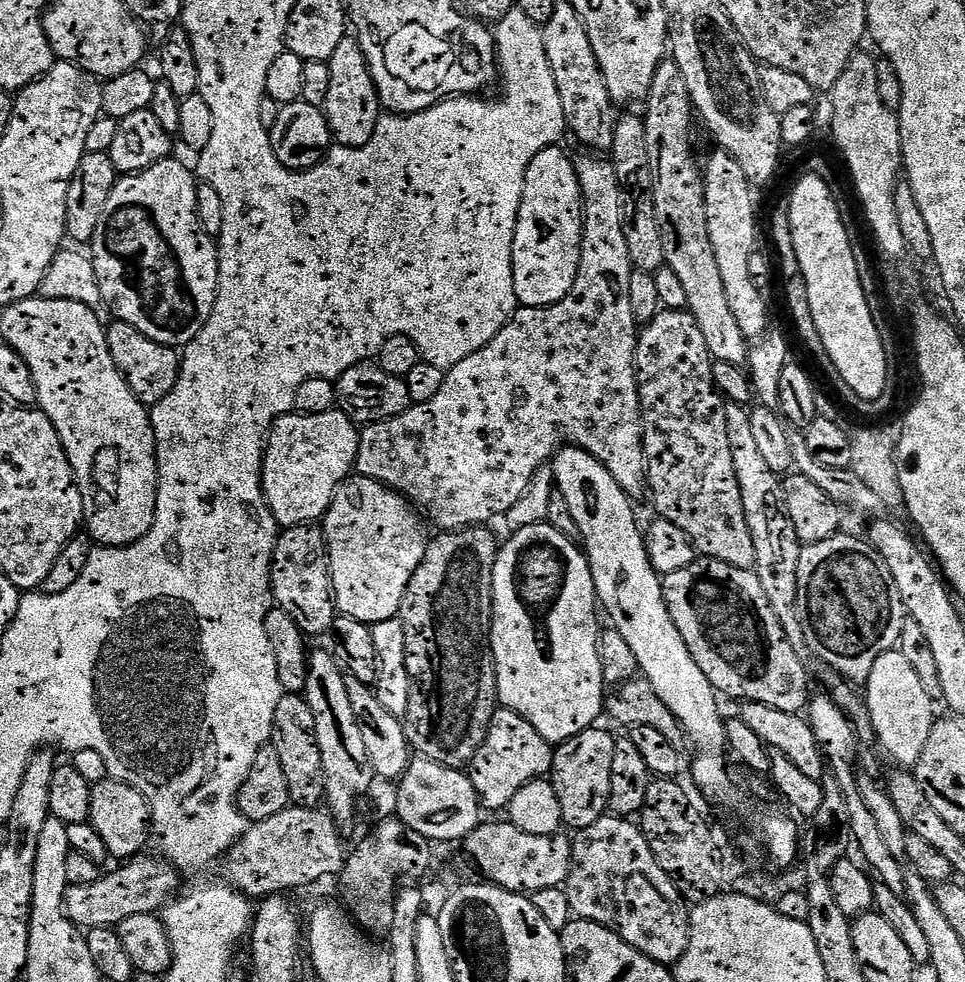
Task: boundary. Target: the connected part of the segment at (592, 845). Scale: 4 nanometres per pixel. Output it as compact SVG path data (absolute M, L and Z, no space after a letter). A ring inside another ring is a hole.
M605 814L594 826L586 826L575 833L572 840L572 865L567 884L562 888L569 900L571 915L581 920L593 920L613 928L630 946L654 958L659 964L675 966L686 954L690 908L675 882L665 874L654 858L644 833L631 819Z

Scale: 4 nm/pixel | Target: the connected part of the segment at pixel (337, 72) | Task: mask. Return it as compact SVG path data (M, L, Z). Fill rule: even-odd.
M355 35L342 38L338 50L326 61L329 68L329 89L323 104L324 116L332 131L333 141L341 148L366 146L374 138L374 126L378 126L382 115L380 96L376 92L376 83L372 71L368 69L366 54L352 54Z

